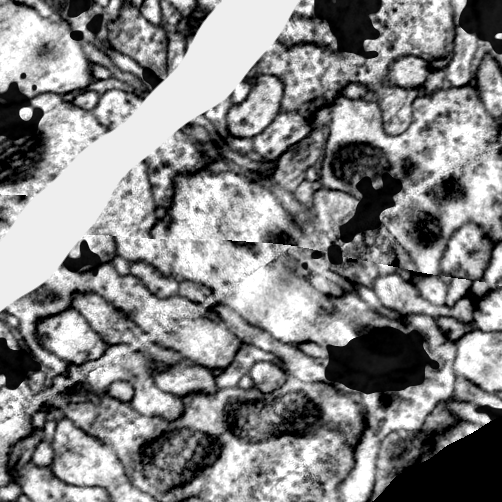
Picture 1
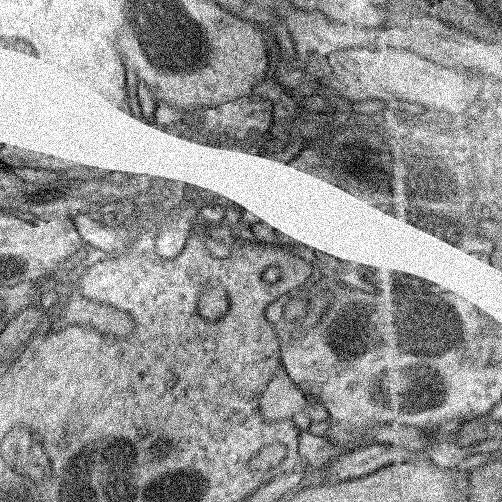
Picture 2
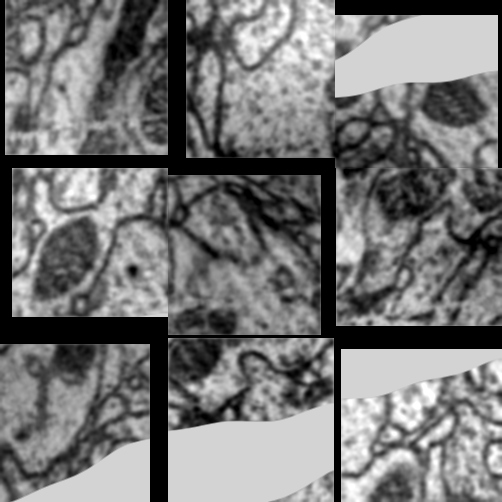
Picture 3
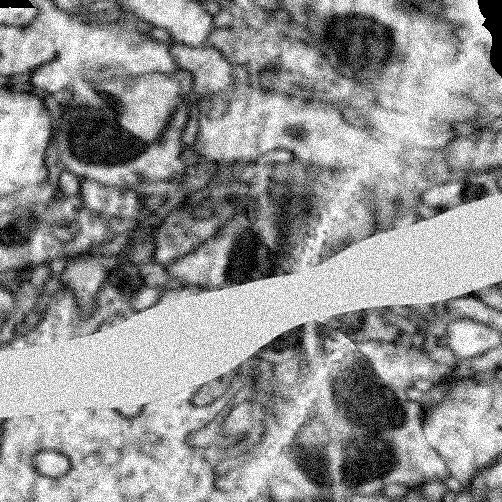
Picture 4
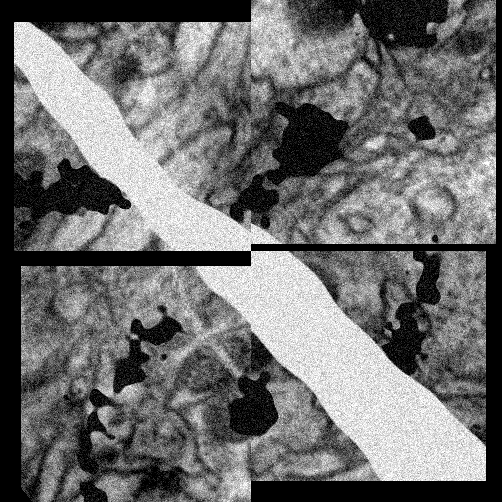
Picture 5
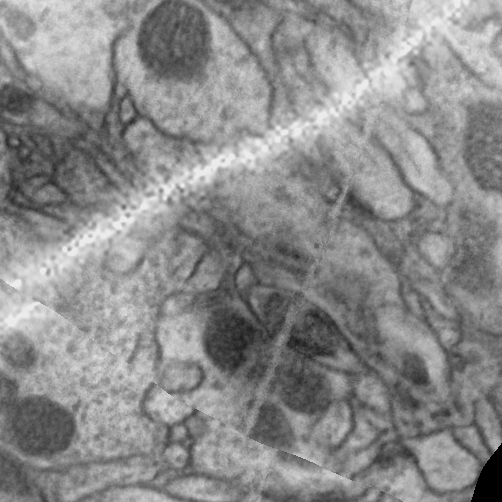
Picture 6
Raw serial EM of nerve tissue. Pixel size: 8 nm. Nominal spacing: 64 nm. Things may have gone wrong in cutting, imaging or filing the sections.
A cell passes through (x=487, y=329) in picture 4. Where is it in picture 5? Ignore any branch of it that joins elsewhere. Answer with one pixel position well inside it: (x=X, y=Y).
(x=108, y=413)

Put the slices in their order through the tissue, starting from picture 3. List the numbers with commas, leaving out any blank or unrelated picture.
3, 1, 6, 5, 2, 4

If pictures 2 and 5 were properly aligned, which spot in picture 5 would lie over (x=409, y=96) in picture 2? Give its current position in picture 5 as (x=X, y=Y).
(x=141, y=244)

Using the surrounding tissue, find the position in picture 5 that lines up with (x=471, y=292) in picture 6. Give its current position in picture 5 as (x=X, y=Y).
(x=51, y=345)

